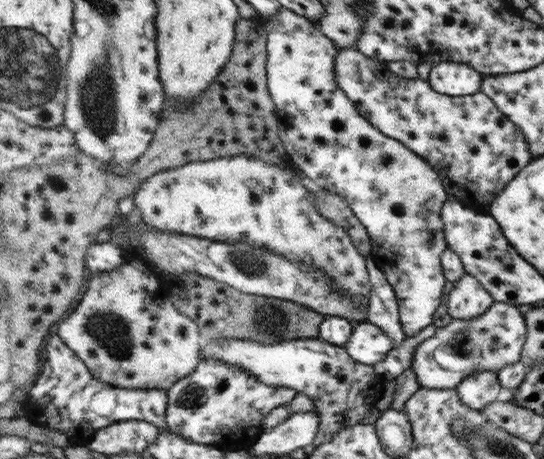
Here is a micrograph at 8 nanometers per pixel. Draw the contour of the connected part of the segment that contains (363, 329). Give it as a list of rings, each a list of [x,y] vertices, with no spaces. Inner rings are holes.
[[[367,321],[354,326],[353,335],[344,348],[355,361],[376,366],[392,351],[394,341],[381,326]]]

